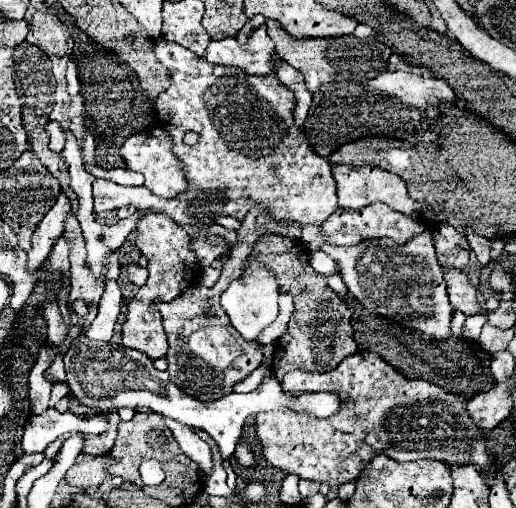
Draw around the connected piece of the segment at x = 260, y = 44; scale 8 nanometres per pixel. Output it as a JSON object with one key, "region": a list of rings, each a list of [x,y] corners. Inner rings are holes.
{"region":[[[265,26],[255,30],[245,44],[239,44],[235,38],[225,38],[211,42],[205,50],[205,60],[211,64],[227,64],[245,68],[247,74],[269,76],[275,74],[271,58],[275,58],[273,40],[269,40]]]}

